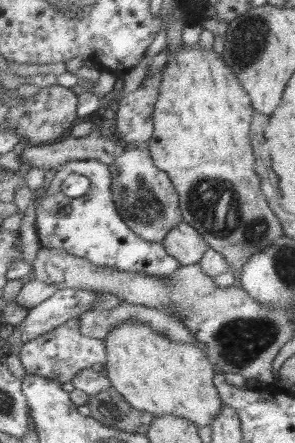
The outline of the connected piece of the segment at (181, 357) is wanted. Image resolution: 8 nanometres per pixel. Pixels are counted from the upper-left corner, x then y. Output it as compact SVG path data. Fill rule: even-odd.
M142 322L117 325L104 340L108 354L107 377L136 409L155 416L185 417L198 427L211 426L223 411L225 403L215 386L218 372L203 349L172 341L171 337Z

